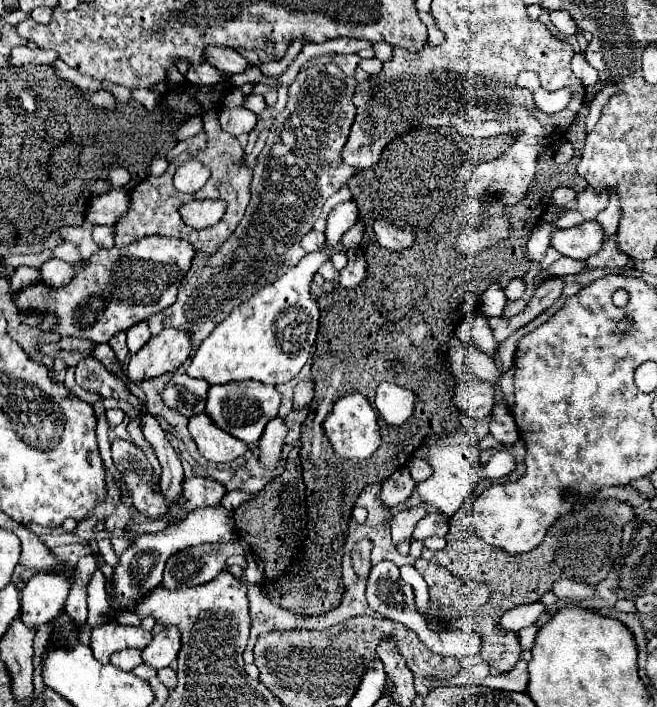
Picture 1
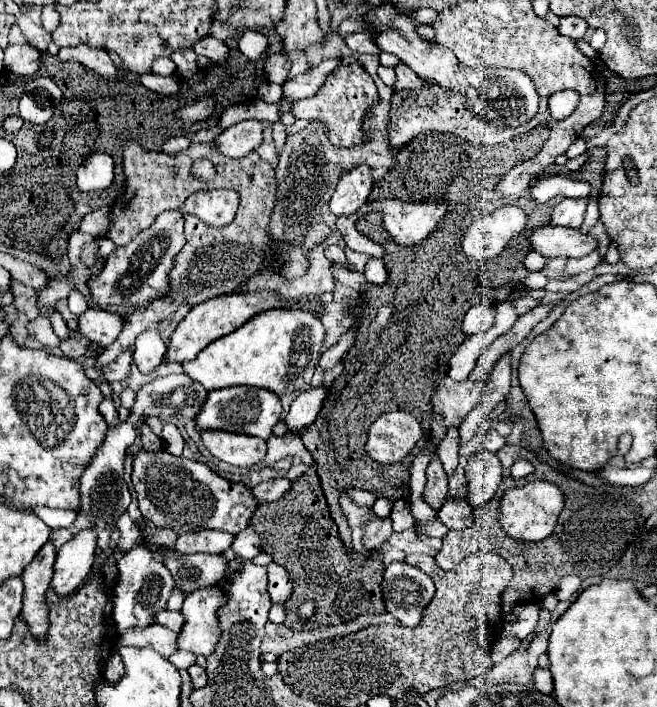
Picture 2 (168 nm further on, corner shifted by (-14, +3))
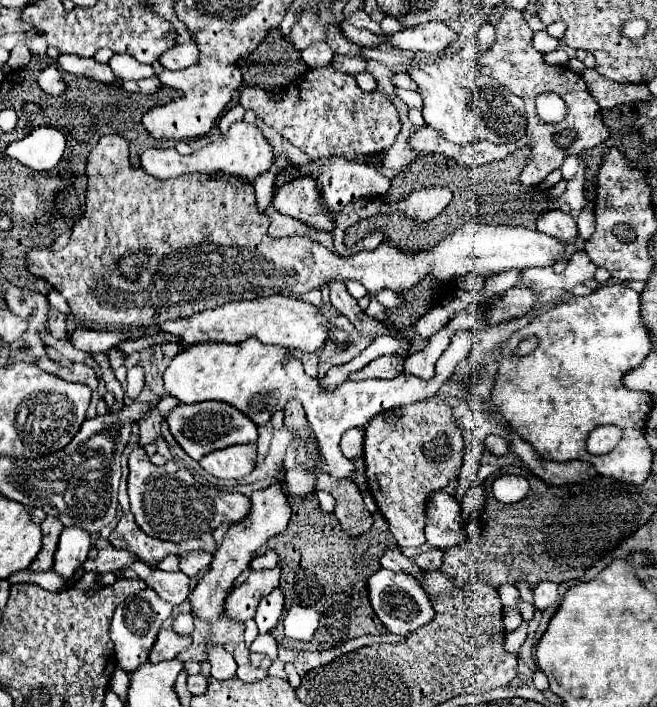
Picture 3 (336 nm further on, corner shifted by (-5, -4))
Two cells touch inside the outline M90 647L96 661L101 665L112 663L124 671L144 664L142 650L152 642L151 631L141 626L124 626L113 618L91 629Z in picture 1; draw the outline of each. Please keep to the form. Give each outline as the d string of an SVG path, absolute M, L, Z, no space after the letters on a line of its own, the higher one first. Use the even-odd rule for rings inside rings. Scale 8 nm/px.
M113 618L91 629L90 647L96 661L101 665L110 664L112 653L128 648L144 650L152 642L151 631L141 626L124 626Z
M128 648L117 651L116 653L112 653L110 662L112 665L115 665L124 671L133 672L133 669L144 664L141 653L142 650L136 648Z

